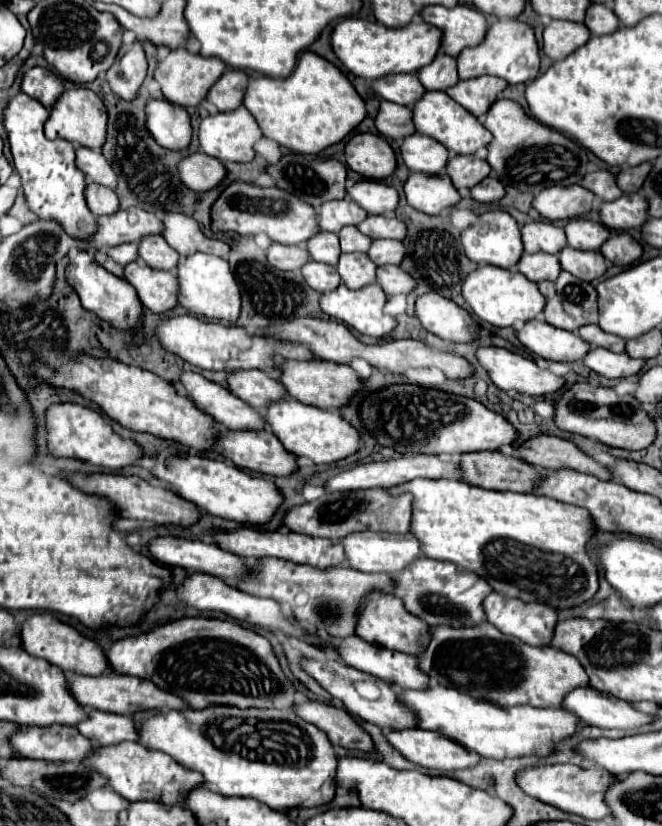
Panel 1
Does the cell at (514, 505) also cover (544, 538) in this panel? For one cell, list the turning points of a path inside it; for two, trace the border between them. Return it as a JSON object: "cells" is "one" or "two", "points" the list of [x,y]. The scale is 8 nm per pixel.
{"cells":"one","points":[[529,518]]}

